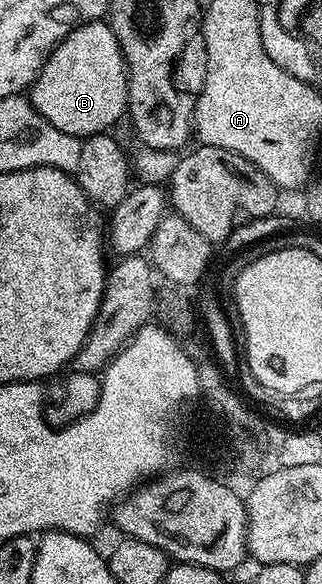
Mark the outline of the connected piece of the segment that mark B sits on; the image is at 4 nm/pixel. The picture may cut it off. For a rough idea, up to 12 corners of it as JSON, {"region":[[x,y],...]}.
{"region":[[83,22],[52,49],[30,101],[83,140],[128,108],[111,25]]}

